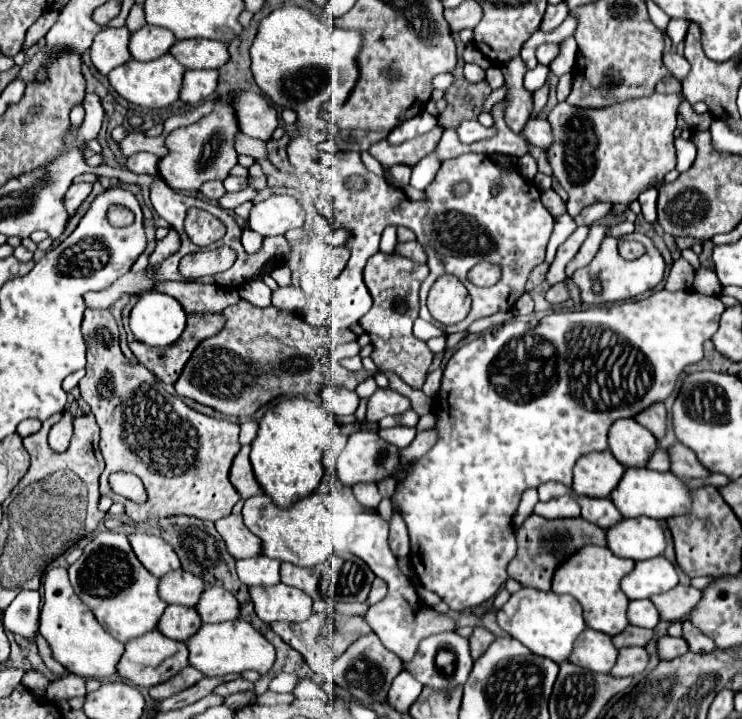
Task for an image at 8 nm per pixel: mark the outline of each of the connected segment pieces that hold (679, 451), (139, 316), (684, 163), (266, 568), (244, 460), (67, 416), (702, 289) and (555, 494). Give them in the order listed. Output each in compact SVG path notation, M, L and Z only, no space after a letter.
M679 442L669 450L669 454L671 454L671 472L675 472L677 476L681 476L685 480L689 480L689 478L707 478L711 474L697 460L695 452L691 452L687 446L683 446Z
M147 292L139 296L139 302L131 310L129 328L137 340L149 346L169 346L181 336L185 320L187 314L175 298Z
M677 138L675 140L675 148L677 148L677 170L685 172L687 168L691 168L691 164L695 160L695 154L697 154L695 142L693 140Z
M257 556L247 560L237 560L237 574L239 580L247 586L275 586L281 582L279 576L279 560Z
M241 446L239 454L233 460L231 474L229 474L231 484L241 494L243 500L261 494L261 486L257 484L257 480L253 476L253 468L251 468L251 462L249 462L249 452L251 452L249 446Z
M65 410L63 418L49 432L49 444L55 452L65 452L69 448L71 436L73 436L73 414Z
M699 268L695 274L695 282L693 282L693 290L699 294L709 294L709 296L719 296L721 294L721 284L717 280L717 276L713 274L713 270L705 270Z
M547 482L547 484L541 484L539 486L539 500L541 502L547 502L551 498L559 498L563 494L569 494L569 492L575 496L575 492L573 490L567 490L563 484L559 484L559 482Z

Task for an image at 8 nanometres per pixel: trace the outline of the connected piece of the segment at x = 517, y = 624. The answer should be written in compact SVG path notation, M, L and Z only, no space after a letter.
M521 588L519 592L511 594L507 604L497 612L499 626L525 644L533 654L551 658L553 662L561 664L567 662L575 640L587 628L581 612L581 604L573 596L559 596L555 592L539 592L535 588Z

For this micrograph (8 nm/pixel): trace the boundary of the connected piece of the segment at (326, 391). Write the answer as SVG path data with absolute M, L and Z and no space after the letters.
M329 384L321 392L323 396L323 406L333 414L333 416L347 416L355 414L359 406L359 396L347 388L339 388L335 384Z

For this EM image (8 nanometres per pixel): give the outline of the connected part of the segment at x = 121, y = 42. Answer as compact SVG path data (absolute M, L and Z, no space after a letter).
M125 26L123 28L103 28L95 36L89 52L91 52L91 62L101 74L109 74L113 68L125 64L131 58L129 36L131 32Z

